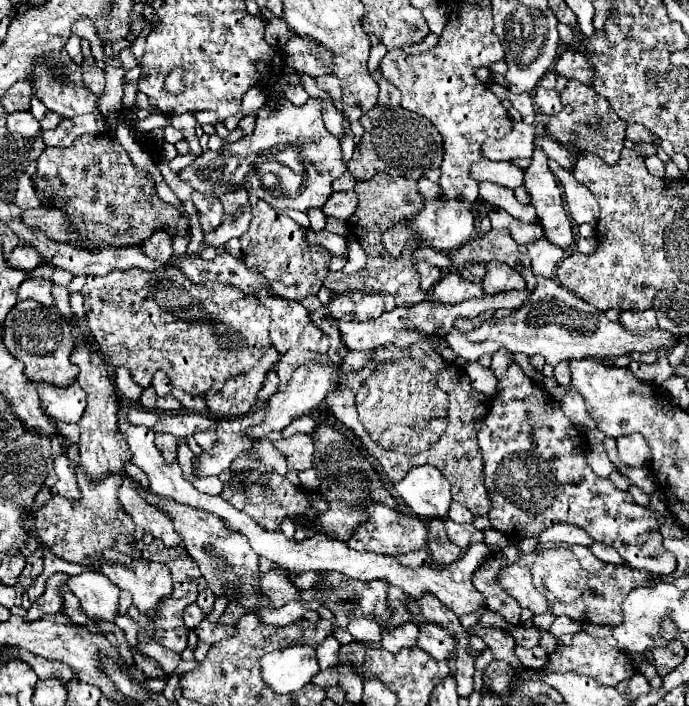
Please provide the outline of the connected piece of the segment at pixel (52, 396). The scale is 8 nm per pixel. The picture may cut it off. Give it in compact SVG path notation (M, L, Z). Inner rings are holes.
M72 383L68 389L52 389L52 385L38 385L40 387L40 397L44 411L64 423L78 423L84 405L86 405L86 395L78 383Z

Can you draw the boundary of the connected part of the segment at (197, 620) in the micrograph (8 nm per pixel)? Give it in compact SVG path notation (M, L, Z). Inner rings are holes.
M188 605L188 609L184 611L184 623L188 629L198 627L204 619L206 619L206 613L198 605Z

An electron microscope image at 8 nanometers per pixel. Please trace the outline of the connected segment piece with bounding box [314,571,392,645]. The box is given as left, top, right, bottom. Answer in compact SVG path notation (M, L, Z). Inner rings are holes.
M328 571L328 573L320 575L320 579L314 583L314 589L322 589L324 591L324 597L320 601L336 617L332 635L340 641L341 645L346 645L353 641L351 634L348 632L350 619L358 619L358 617L372 619L372 617L376 617L376 619L382 619L384 623L388 623L392 619L392 611L388 607L388 587L390 585L384 579L376 579L376 581L364 583L364 581L348 579L348 577L340 575L340 573L334 573L334 571Z

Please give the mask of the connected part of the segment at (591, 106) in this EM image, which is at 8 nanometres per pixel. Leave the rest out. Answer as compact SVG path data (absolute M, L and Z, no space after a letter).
M570 79L566 89L560 93L562 101L562 111L550 117L548 131L550 135L564 147L572 151L588 151L598 155L604 163L614 165L620 159L620 153L624 149L624 139L626 139L626 121L616 117L612 113L612 107L604 97L600 97L590 85L584 85L580 81Z

